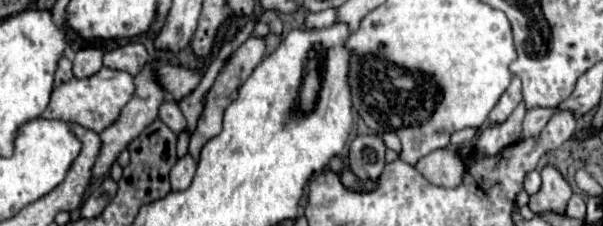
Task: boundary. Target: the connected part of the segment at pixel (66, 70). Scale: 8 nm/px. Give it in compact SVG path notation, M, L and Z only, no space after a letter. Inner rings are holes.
M62 57L58 61L58 69L56 69L56 75L54 75L54 85L60 85L68 79L70 79L70 61L66 57Z

